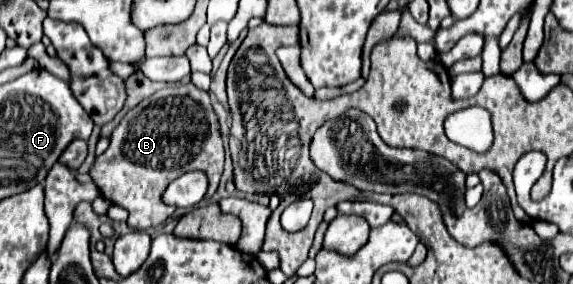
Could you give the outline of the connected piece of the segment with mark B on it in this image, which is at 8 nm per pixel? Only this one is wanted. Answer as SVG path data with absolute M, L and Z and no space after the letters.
M180 83L156 91L124 115L110 135L108 149L94 161L90 177L104 199L130 213L128 225L144 231L170 217L170 207L160 199L170 181L186 171L204 171L208 175L206 199L210 199L218 189L222 165L224 145L210 95L192 83Z

